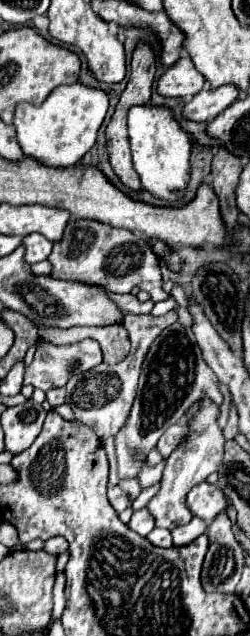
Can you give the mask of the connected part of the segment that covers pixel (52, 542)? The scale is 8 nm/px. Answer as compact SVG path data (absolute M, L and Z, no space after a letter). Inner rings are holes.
M57 536L45 541L43 549L50 554L59 556L68 549L68 543L63 537Z

